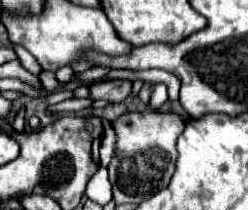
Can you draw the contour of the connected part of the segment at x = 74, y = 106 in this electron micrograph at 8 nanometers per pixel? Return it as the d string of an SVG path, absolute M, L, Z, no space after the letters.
M68 99L56 105L48 106L51 113L74 113L90 107L90 99Z

